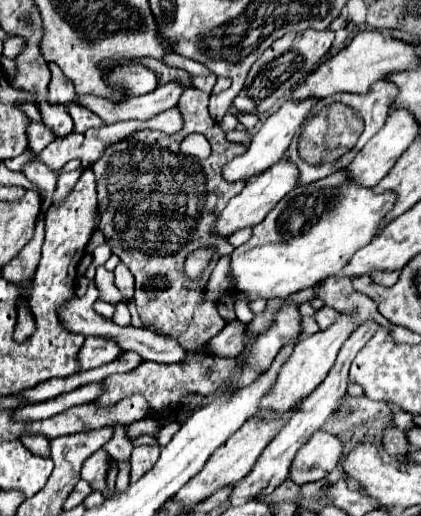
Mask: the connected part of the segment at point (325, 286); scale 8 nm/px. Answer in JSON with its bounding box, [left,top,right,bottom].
[314,277,392,329]

